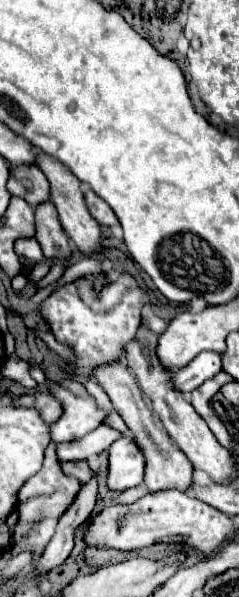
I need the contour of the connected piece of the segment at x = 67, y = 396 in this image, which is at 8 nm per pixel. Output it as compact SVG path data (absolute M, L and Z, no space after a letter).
M28 364L28 370L40 386L50 390L56 396L56 400L60 400L62 410L64 410L60 420L50 426L50 440L52 442L72 442L72 440L86 436L94 428L98 428L104 412L100 412L96 408L96 402L92 398L74 396L72 392L64 390L60 384L48 380L38 366Z

